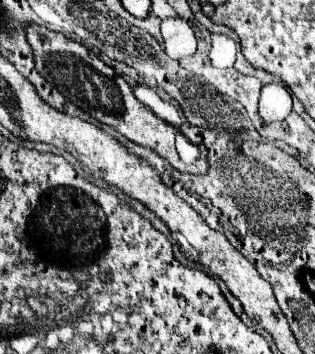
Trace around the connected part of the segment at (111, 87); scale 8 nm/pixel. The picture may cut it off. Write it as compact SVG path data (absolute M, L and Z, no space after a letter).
M30 24L26 28L28 42L34 50L36 68L48 82L56 82L56 88L72 100L82 110L90 112L98 122L112 126L130 142L154 150L162 156L170 166L186 174L206 174L208 172L208 150L204 145L196 145L184 136L172 124L160 120L150 108L146 108L126 84L126 80L114 72L112 66L104 64L96 54L92 54L86 46L66 38L64 34L52 32L44 26Z

